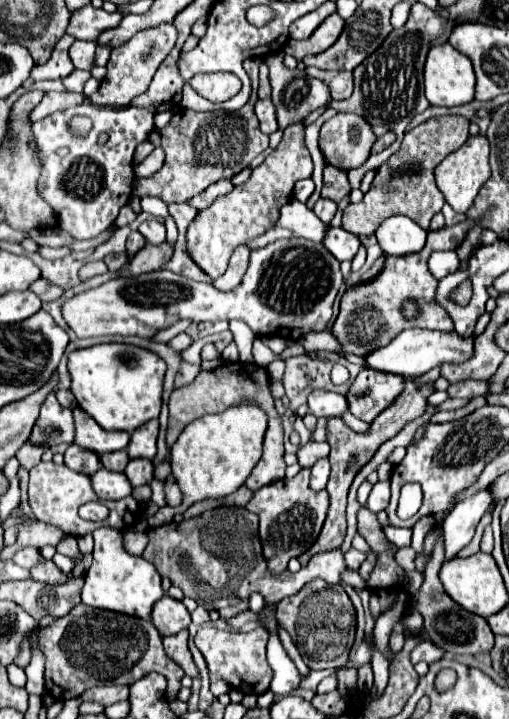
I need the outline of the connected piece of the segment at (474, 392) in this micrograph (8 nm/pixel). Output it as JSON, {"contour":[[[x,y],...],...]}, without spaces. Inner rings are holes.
{"contour":[[[471,380],[459,382],[459,384],[447,388],[447,394],[451,398],[475,398],[485,392],[487,392],[487,382],[471,382]]]}

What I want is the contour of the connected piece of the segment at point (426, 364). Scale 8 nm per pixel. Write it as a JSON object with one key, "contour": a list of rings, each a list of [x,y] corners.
{"contour":[[[409,328],[409,330],[403,330],[395,340],[391,340],[389,346],[371,352],[371,356],[367,356],[365,360],[369,368],[401,374],[405,378],[415,378],[443,364],[463,364],[473,354],[475,354],[475,336],[459,336],[455,330],[437,332],[437,330]]]}

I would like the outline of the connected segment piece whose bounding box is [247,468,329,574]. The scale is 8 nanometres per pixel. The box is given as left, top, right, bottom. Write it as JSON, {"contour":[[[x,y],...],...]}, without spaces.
{"contour":[[[303,468],[291,480],[283,478],[283,480],[277,480],[273,484],[259,488],[253,500],[247,504],[247,510],[259,516],[259,536],[261,536],[261,546],[263,546],[263,556],[267,560],[267,568],[271,568],[273,574],[279,574],[287,570],[287,564],[291,560],[291,546],[293,546],[293,554],[303,554],[317,540],[323,528],[327,510],[329,510],[329,496],[325,490],[311,492],[309,468]]]}

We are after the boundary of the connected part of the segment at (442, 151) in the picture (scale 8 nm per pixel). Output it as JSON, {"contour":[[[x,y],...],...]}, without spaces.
{"contour":[[[439,116],[431,118],[413,130],[409,130],[401,142],[401,148],[377,168],[369,192],[359,204],[349,204],[343,210],[341,226],[357,236],[371,236],[383,220],[395,214],[407,214],[421,228],[429,228],[431,218],[441,212],[445,198],[435,184],[433,170],[451,152],[455,152],[469,138],[469,120],[463,116]]]}

